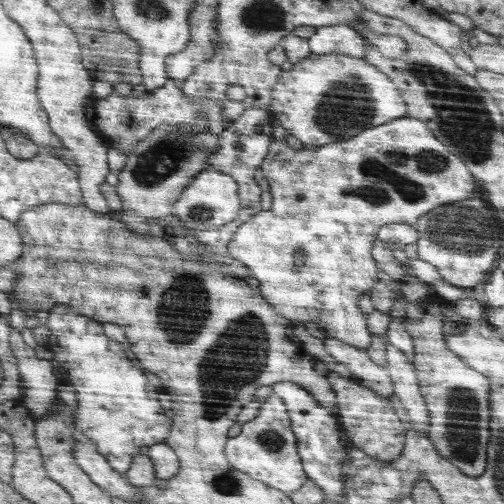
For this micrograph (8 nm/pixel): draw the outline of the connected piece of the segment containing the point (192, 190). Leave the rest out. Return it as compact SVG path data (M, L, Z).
M208 166L185 188L172 209L173 215L182 220L192 232L228 225L240 216L240 187L233 176Z

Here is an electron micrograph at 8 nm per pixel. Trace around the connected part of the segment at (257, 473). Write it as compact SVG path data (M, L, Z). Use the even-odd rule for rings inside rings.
M275 395L260 404L258 415L254 419L242 423L240 434L230 438L224 451L226 459L230 460L230 467L287 495L298 490L309 479L296 454L296 435L293 433L288 410Z

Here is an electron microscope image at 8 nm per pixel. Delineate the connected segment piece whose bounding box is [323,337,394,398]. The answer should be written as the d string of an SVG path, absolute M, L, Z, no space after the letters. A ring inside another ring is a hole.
M326 337L323 344L329 356L338 363L346 365L362 386L366 386L384 398L394 395L393 382L386 367L376 365L367 351L329 337Z

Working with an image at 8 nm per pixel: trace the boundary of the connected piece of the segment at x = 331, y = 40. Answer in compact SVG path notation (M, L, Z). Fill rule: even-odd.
M328 25L317 27L316 32L307 39L314 54L342 53L365 59L369 45L352 26Z

